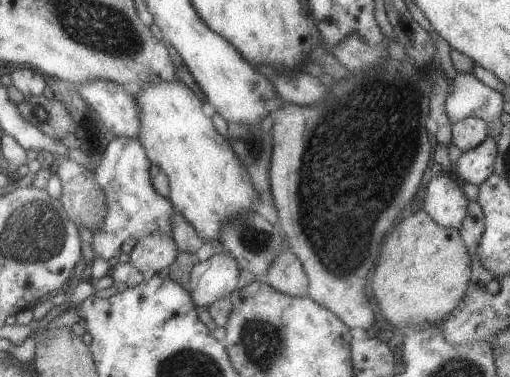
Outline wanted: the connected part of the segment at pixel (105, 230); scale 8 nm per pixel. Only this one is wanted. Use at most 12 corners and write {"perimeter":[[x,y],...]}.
{"perimeter":[[137,140],[108,142],[94,170],[106,214],[96,258],[128,238],[172,236],[177,212],[150,184]]}

